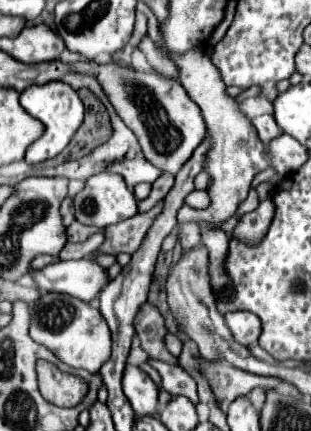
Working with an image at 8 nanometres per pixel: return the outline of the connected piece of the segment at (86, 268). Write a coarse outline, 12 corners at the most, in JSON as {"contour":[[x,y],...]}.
{"contour":[[90,258],[32,272],[38,288],[90,302],[106,270]]}

